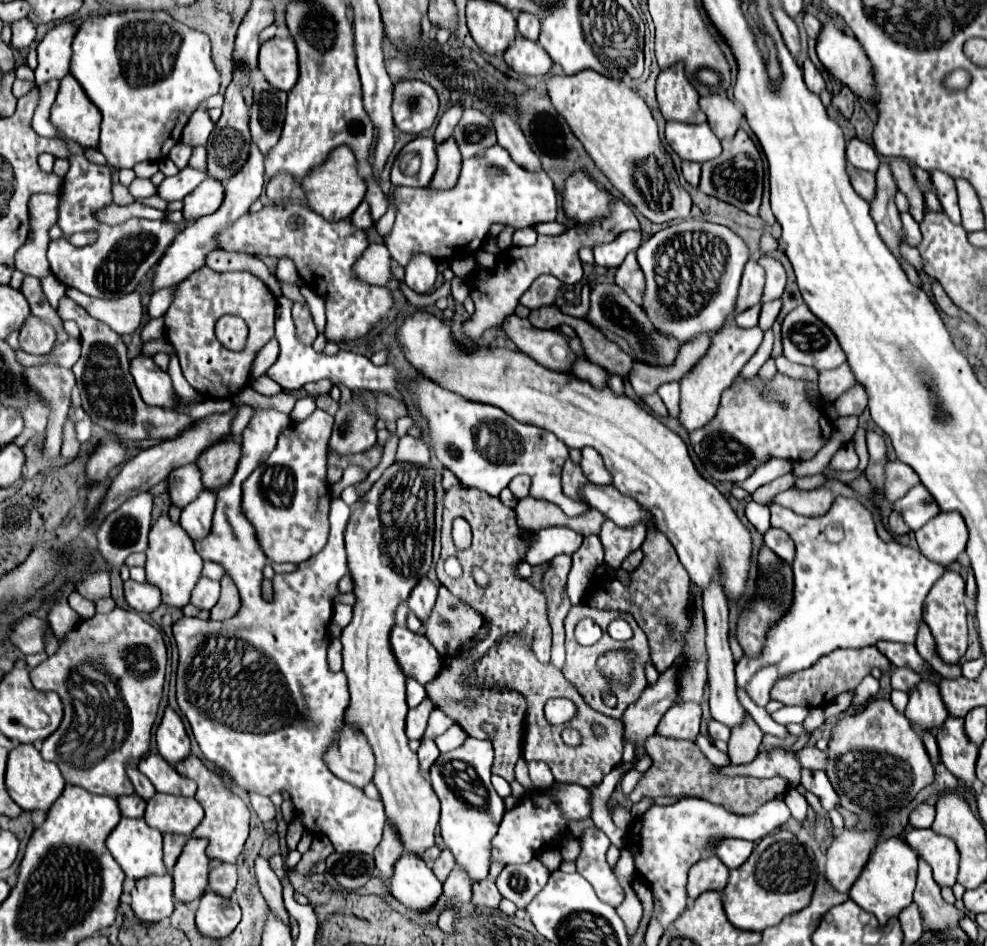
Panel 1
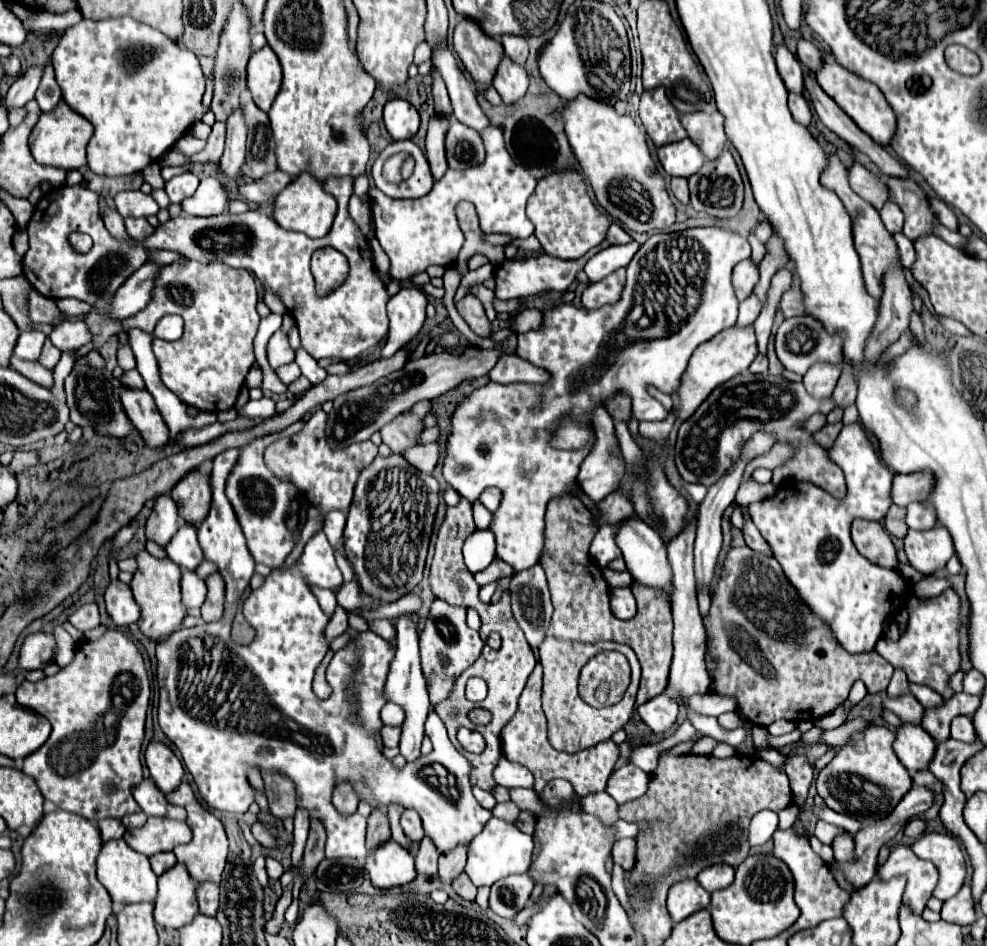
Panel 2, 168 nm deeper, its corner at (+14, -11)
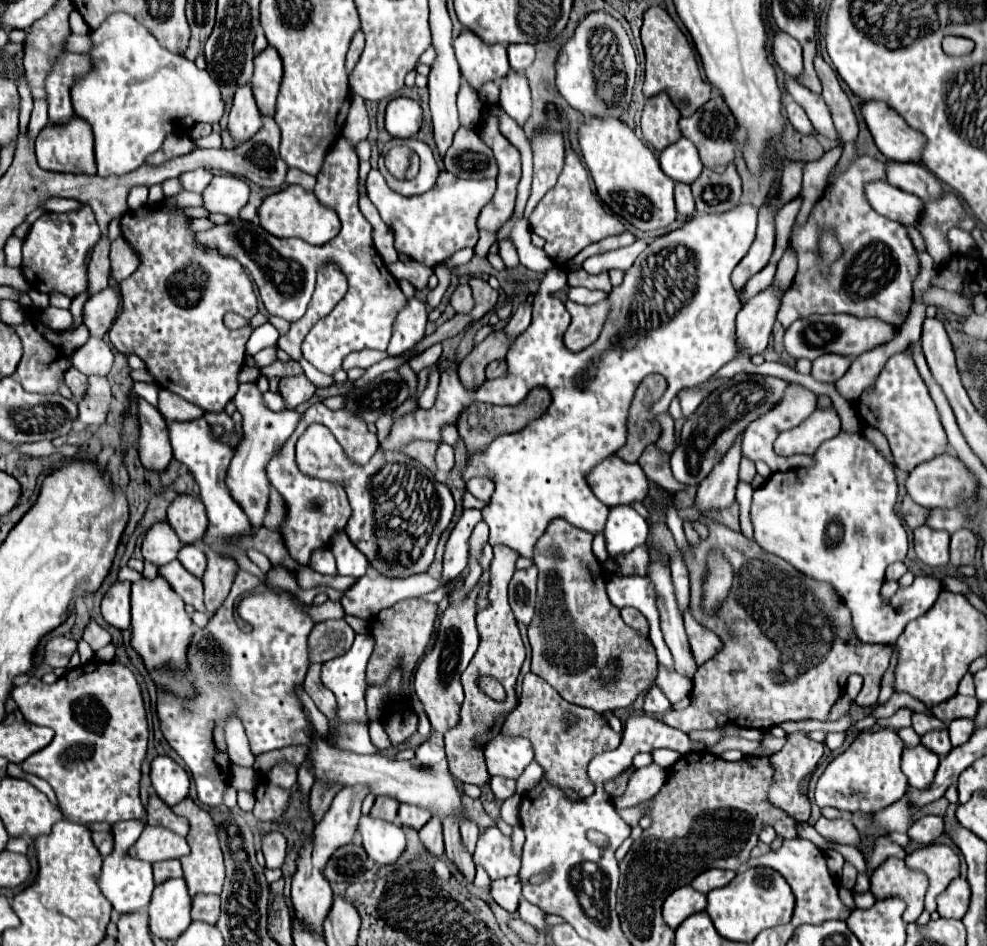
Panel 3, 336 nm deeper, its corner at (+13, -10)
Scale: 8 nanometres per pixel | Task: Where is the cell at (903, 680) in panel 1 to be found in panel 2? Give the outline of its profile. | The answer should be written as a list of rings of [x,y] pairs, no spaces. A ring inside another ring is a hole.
[[[908,692],[908,694],[902,694],[902,696],[886,696],[884,702],[882,702],[884,708],[892,710],[902,722],[912,722],[912,724],[920,724],[922,720],[922,704]]]

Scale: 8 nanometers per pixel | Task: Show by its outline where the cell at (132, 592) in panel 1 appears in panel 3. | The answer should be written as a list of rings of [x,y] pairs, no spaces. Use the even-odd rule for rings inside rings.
[[[117,581],[117,583],[111,585],[111,589],[105,593],[105,597],[101,601],[103,619],[117,629],[127,629],[129,627],[129,621],[131,621],[129,593],[131,593],[131,583]]]

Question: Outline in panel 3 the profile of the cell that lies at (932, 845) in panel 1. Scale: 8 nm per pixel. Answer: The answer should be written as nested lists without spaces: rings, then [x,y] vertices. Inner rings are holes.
[[[889,857],[871,875],[871,893],[875,899],[899,897],[905,901],[903,921],[913,923],[923,913],[923,897],[927,891],[927,877],[919,871],[907,871],[905,861]]]

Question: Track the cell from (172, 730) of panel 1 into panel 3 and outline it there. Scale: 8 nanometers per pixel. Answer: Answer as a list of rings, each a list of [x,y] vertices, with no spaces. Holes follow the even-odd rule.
[[[155,757],[151,763],[149,775],[151,775],[151,785],[153,785],[155,793],[169,807],[173,807],[175,803],[179,803],[187,797],[189,775],[171,757]]]

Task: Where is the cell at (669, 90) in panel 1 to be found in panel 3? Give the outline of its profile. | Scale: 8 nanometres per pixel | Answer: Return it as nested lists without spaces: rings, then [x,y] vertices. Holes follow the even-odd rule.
[[[665,93],[649,97],[647,103],[645,103],[645,109],[643,109],[643,115],[641,115],[641,133],[643,133],[645,143],[651,145],[655,151],[663,151],[671,143],[675,143],[681,137],[681,131],[679,131],[679,125],[677,125],[679,117],[681,117],[679,111],[675,109],[675,105],[671,103],[671,99]]]

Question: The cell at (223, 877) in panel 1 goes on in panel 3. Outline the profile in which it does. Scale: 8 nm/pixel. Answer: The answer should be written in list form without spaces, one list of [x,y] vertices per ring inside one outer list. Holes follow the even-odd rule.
[[[205,893],[195,895],[191,907],[191,919],[215,925],[219,919],[219,895],[205,895]]]

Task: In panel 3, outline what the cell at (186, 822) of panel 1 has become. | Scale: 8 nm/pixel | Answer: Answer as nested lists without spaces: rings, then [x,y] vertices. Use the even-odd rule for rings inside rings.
[[[145,827],[137,843],[129,849],[129,855],[133,859],[157,863],[157,861],[181,859],[183,855],[189,855],[189,845],[185,837],[165,827]]]

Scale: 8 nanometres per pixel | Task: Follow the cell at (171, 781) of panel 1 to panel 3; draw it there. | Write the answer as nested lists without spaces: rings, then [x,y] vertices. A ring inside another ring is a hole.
[[[155,793],[149,797],[149,807],[147,807],[147,825],[159,825],[167,827],[169,831],[175,831],[177,835],[187,835],[189,833],[189,823],[183,817],[177,817],[169,805],[165,805]]]

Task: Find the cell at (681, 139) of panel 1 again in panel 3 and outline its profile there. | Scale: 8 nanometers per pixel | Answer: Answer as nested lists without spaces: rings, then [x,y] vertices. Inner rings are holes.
[[[685,137],[663,149],[659,155],[659,163],[673,181],[687,185],[693,183],[703,171],[703,163],[695,151],[695,145]]]

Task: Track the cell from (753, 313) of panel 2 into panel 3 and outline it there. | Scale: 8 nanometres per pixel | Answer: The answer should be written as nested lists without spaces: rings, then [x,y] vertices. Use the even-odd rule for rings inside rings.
[[[767,263],[767,267],[763,267],[763,271],[755,273],[747,281],[747,287],[745,287],[745,293],[743,293],[743,303],[747,303],[749,297],[753,297],[755,293],[759,293],[765,287],[769,287],[771,281],[773,281],[773,277],[775,277],[775,271],[777,271],[777,263]]]

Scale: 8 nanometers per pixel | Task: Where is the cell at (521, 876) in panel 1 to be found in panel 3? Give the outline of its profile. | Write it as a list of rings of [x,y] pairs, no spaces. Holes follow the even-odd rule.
[[[517,877],[497,879],[491,885],[491,895],[497,905],[501,905],[509,913],[515,913],[519,899],[521,899],[521,883]]]

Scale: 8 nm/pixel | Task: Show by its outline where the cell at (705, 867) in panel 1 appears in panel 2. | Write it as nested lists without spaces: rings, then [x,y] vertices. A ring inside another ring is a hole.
[[[680,880],[668,890],[668,912],[674,922],[688,918],[690,914],[706,908],[710,904],[710,894],[698,884],[698,880]]]

